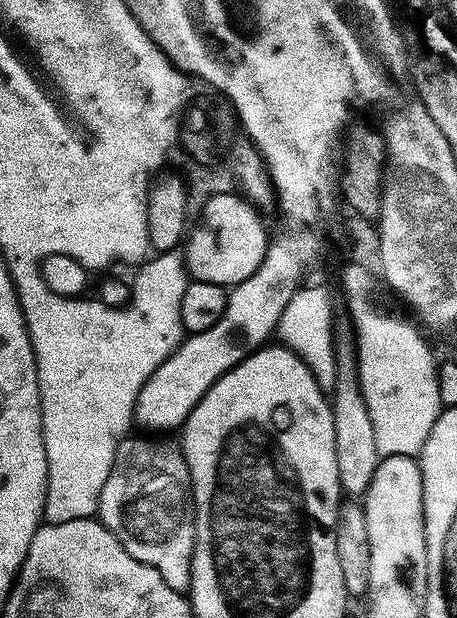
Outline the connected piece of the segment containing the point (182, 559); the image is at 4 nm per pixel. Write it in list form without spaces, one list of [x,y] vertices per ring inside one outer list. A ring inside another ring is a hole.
[[[130,436],[117,449],[111,476],[103,488],[100,521],[143,564],[155,568],[175,592],[190,593],[197,543],[197,512],[182,447]]]

